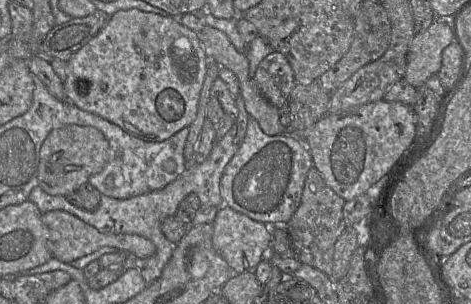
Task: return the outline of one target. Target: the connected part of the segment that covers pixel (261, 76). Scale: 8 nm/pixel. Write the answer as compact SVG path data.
M271 52L258 65L254 81L261 95L274 107L287 105L296 82L292 68L279 52Z

